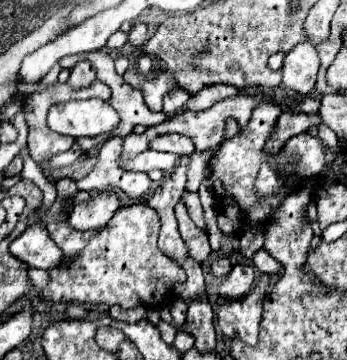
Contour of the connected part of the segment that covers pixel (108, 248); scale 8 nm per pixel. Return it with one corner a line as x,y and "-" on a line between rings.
71,178
59,180
57,182
57,200
51,206
51,210
47,210
43,216
49,236
63,248
63,254
67,256
65,266
49,270
51,284
45,288
45,300
91,302
91,304
109,304
109,306
119,304
121,308
133,308
139,304
145,304
145,306
159,304
161,308
171,306
171,302
175,300
175,294
171,292
171,284
175,284
175,280
183,280
183,270
157,248
157,236
159,236
159,228
161,228
161,220
159,220
157,212
147,204
131,204
131,206
119,208
115,212
113,220
109,222
109,226
95,230
95,232
75,232
67,224
67,218
61,216
63,198
67,198
71,202
71,198
75,194
77,194
75,180
71,180

